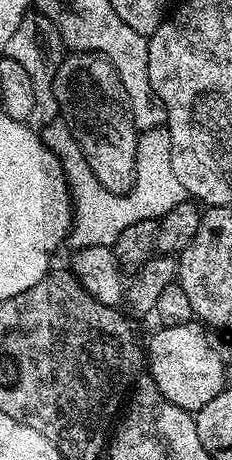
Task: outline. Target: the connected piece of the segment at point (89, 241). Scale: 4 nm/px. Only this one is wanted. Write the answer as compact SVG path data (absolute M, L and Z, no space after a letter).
M52 119L40 128L42 143L55 153L65 174L65 184L69 187L69 197L73 205L73 221L69 228L67 243L73 251L85 247L112 247L113 242L135 221L162 219L175 205L186 202L187 196L179 177L171 169L171 137L164 126L158 125L142 130L137 136L137 156L131 189L125 194L111 193L99 185L99 177L91 173L91 165L81 157L75 137L67 129L64 119Z

